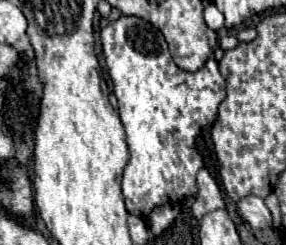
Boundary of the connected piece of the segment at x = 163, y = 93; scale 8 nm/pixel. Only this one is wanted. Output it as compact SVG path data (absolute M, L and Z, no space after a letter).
M120 17L118 21L110 23L106 29L102 29L102 45L130 149L130 163L126 165L122 179L126 209L136 217L148 217L164 203L196 195L196 175L204 167L204 159L196 149L196 137L204 125L210 125L216 119L218 105L226 93L226 83L218 71L216 59L208 59L206 65L194 73L180 69L172 61L164 35L140 17Z

